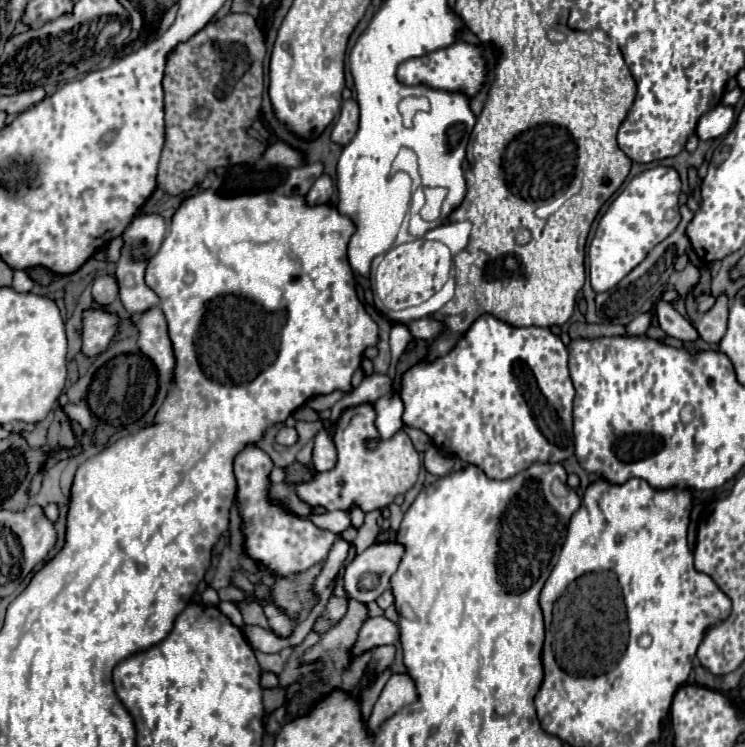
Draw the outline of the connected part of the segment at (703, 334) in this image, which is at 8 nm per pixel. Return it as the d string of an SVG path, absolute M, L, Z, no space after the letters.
M722 294L716 300L716 306L704 312L696 324L698 336L708 344L718 344L724 338L728 322L728 298Z

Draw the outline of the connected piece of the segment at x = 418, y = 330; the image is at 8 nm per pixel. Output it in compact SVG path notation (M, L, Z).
M420 318L420 320L408 322L406 326L408 326L410 334L418 340L432 340L434 336L438 336L442 332L442 324L434 318Z

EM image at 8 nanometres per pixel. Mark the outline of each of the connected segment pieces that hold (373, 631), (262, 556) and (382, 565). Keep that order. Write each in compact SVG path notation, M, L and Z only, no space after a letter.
M380 616L380 618L368 618L362 624L362 628L358 632L358 640L352 646L352 650L350 650L350 662L356 656L360 656L360 654L364 654L364 652L368 652L372 648L388 646L388 644L394 644L396 640L398 640L398 628L396 628L396 624L392 624L384 616Z
M248 444L244 446L236 458L234 458L234 474L236 474L236 480L238 480L238 502L240 502L240 512L244 516L244 532L246 532L246 552L252 560L256 562L262 562L266 564L274 574L274 576L294 576L302 570L308 570L310 566L318 564L320 560L324 560L324 556L328 554L332 542L336 540L336 536L328 530L322 530L318 526L314 526L312 522L308 520L302 520L300 516L294 516L294 514L288 514L284 508L280 506L274 506L266 494L268 494L268 474L272 470L272 460L266 452L262 452L260 448L256 448L254 444Z
M374 544L358 554L344 570L344 592L348 600L360 604L374 602L384 590L390 588L390 576L396 572L404 546Z

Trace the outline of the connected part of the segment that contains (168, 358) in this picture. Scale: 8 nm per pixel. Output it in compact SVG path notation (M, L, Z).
M150 308L148 312L140 314L134 318L140 336L138 336L138 346L140 350L156 364L160 378L170 386L174 380L174 366L176 358L172 352L172 342L168 336L168 324L164 320L162 310Z

